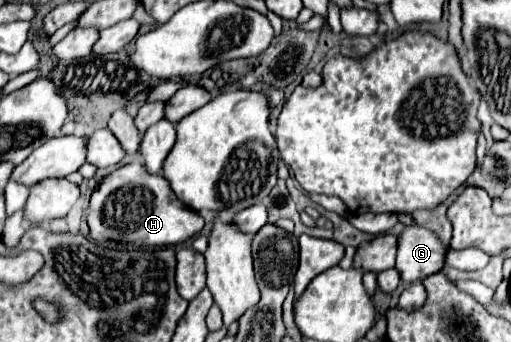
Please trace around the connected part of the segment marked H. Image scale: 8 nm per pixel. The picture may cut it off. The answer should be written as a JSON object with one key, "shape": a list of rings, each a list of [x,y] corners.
{"shape":[[[142,160],[120,166],[102,178],[92,192],[86,222],[90,228],[90,240],[96,244],[114,240],[146,248],[176,246],[204,228],[202,216],[176,198],[162,174],[148,174]]]}

